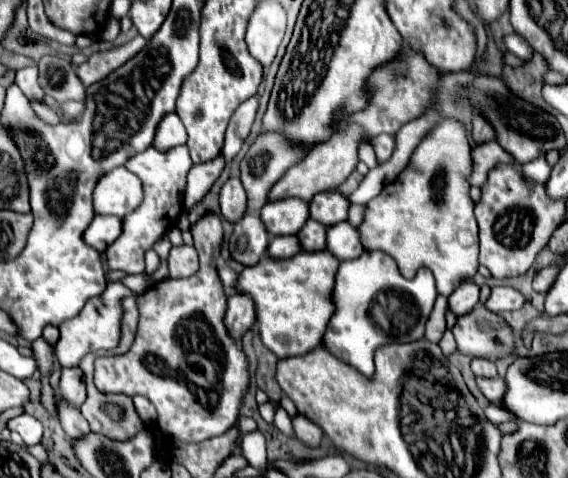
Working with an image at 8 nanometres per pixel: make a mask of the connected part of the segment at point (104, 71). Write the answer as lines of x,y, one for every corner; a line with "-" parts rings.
112,48
112,50
94,52
82,66
76,68
76,74
80,76
84,86
90,86
120,68
124,62
128,62
128,58
136,56
136,52
140,52
140,48

